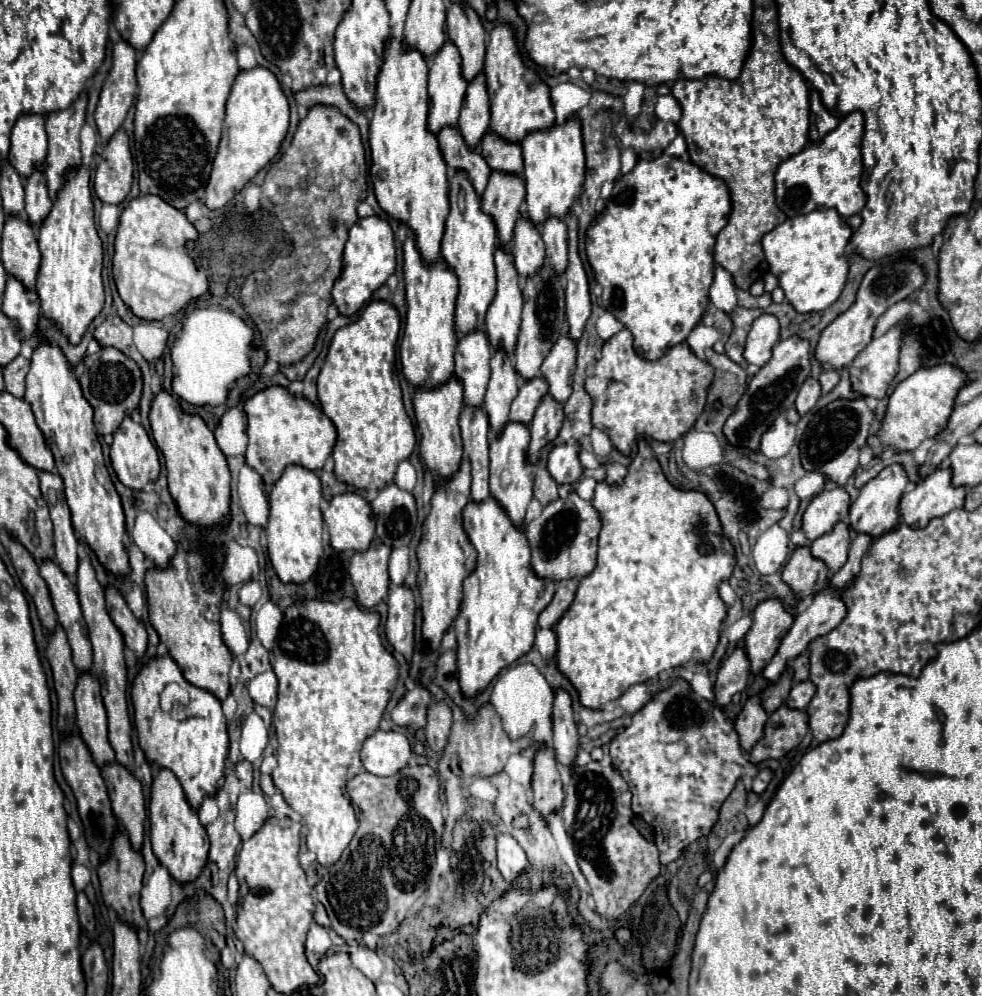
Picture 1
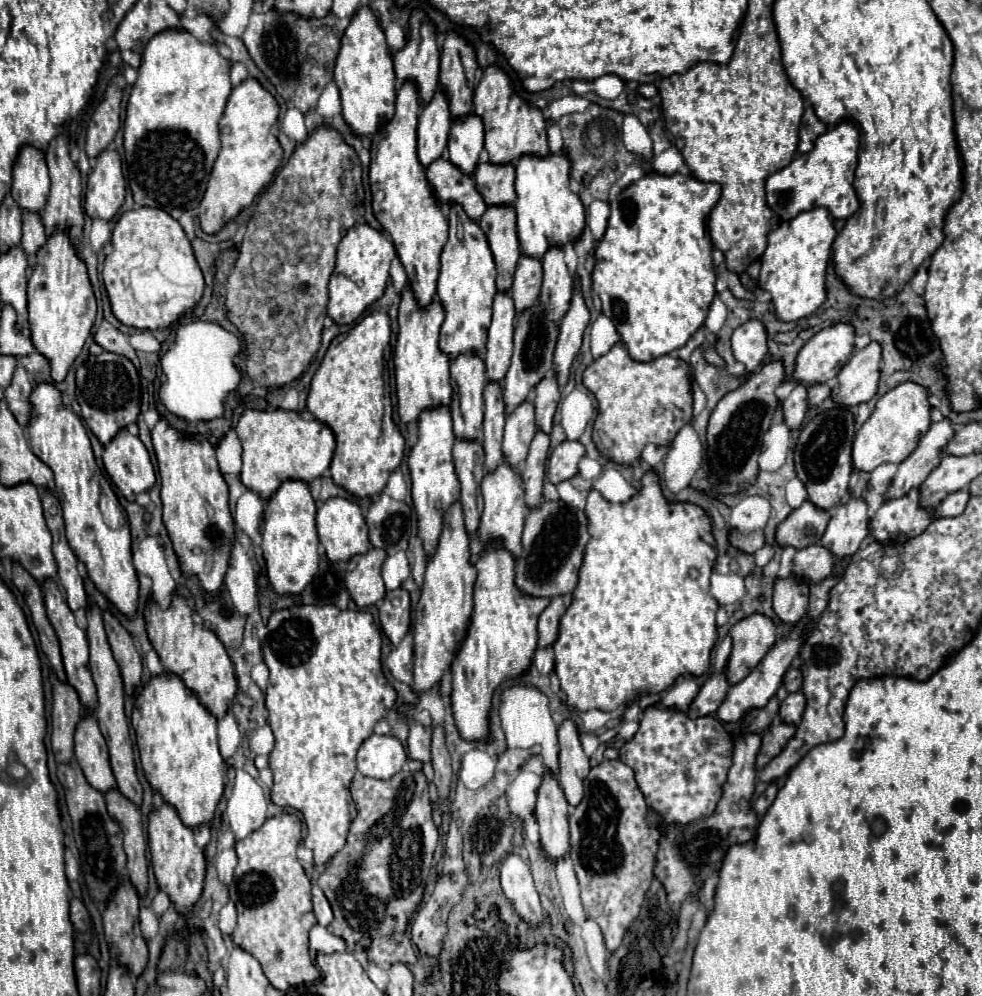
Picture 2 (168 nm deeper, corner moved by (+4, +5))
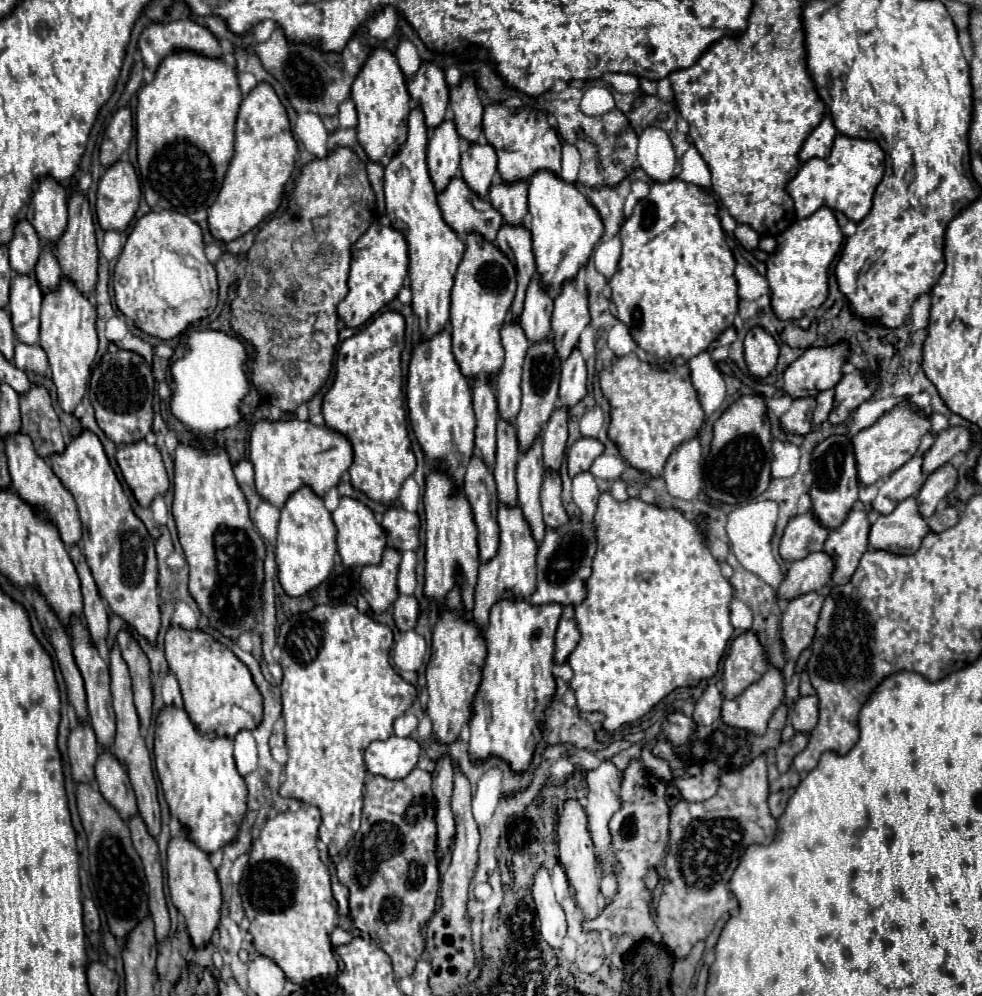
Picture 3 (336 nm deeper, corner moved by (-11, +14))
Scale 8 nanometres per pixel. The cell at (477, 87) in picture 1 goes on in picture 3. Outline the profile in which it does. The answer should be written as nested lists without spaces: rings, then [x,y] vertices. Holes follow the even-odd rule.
[[[488,144],[468,146],[468,150],[462,154],[460,172],[468,188],[478,198],[486,200],[488,190],[492,186],[492,178],[496,174],[496,152],[492,150],[492,146]]]

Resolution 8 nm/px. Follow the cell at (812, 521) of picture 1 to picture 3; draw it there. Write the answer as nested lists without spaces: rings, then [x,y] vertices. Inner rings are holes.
[[[812,512],[792,518],[788,522],[782,542],[780,542],[780,556],[786,562],[796,562],[806,558],[812,552],[820,552],[826,542],[828,530],[816,522]]]

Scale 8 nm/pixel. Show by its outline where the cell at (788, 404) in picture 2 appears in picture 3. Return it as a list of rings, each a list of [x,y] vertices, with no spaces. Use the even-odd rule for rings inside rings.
[[[804,398],[804,402],[792,402],[788,412],[780,418],[782,430],[792,436],[806,436],[812,430],[814,406],[816,406],[814,398]]]

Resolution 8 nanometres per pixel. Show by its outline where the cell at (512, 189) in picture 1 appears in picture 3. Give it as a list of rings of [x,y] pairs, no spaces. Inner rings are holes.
[[[504,224],[498,232],[496,238],[498,250],[516,266],[516,280],[518,280],[518,290],[514,304],[510,308],[510,316],[518,320],[522,314],[522,304],[524,304],[524,294],[526,288],[536,274],[536,264],[534,264],[534,254],[532,254],[532,240],[530,240],[530,230],[526,226],[508,226]]]

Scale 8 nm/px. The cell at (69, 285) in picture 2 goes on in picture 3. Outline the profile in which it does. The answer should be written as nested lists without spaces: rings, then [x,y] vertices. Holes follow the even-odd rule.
[[[60,280],[60,286],[52,294],[44,294],[42,316],[40,316],[40,346],[48,356],[52,382],[58,392],[58,406],[72,414],[76,406],[82,402],[86,384],[90,378],[90,366],[96,358],[98,336],[96,336],[96,308],[84,298],[76,286],[68,280]]]

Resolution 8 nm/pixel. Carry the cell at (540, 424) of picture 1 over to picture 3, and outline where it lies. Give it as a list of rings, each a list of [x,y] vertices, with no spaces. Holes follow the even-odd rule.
[[[546,474],[544,476],[544,484],[542,484],[542,492],[540,492],[540,500],[542,500],[542,516],[544,516],[544,524],[552,530],[562,528],[564,524],[568,524],[568,514],[562,506],[560,500],[560,492],[562,492],[562,480],[558,474]]]

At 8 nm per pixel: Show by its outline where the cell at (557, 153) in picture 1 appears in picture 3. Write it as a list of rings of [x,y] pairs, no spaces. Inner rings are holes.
[[[536,172],[528,182],[528,206],[530,206],[530,234],[532,234],[532,246],[536,256],[536,272],[540,276],[540,282],[546,292],[560,290],[566,282],[574,280],[578,270],[588,264],[588,258],[600,240],[604,226],[600,222],[600,216],[596,214],[596,208],[588,202],[588,198],[572,184],[568,186],[562,178],[550,174],[550,172]]]

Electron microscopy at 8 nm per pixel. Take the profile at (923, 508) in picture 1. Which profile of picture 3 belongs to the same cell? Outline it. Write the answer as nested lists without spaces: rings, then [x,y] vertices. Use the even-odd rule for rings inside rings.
[[[906,498],[888,516],[878,516],[870,526],[868,544],[872,550],[884,550],[890,554],[914,554],[920,548],[922,538],[928,534],[928,524],[916,510],[916,498]]]

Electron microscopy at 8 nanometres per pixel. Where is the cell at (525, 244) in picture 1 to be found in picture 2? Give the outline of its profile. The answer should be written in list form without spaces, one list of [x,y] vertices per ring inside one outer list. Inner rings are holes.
[[[521,253],[511,285],[511,295],[517,303],[517,311],[521,311],[521,307],[529,307],[529,303],[537,299],[537,295],[541,293],[541,281],[543,281],[541,259]]]

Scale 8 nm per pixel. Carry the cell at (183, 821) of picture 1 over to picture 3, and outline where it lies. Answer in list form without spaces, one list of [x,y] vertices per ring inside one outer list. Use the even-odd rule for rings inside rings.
[[[182,828],[182,836],[170,840],[166,870],[168,870],[168,888],[170,888],[172,904],[178,908],[178,912],[186,920],[186,928],[192,938],[192,946],[204,948],[212,940],[214,930],[220,924],[222,894],[220,894],[220,884],[218,884],[216,872],[210,866],[208,854],[204,854],[198,846],[194,846],[190,842],[184,828]]]

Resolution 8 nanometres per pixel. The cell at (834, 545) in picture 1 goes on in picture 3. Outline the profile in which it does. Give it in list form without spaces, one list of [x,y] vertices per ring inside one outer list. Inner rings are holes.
[[[824,552],[810,554],[800,562],[792,562],[788,574],[776,590],[778,600],[794,600],[808,592],[818,592],[828,584],[828,574],[832,574],[832,558]]]

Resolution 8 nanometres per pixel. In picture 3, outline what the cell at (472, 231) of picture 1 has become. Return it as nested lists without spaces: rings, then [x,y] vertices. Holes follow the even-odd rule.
[[[478,234],[466,236],[466,252],[456,272],[452,288],[450,308],[450,336],[452,352],[460,366],[460,372],[474,380],[486,376],[494,382],[494,376],[502,368],[504,348],[500,344],[500,328],[508,316],[516,292],[516,270],[492,242],[482,240]]]

